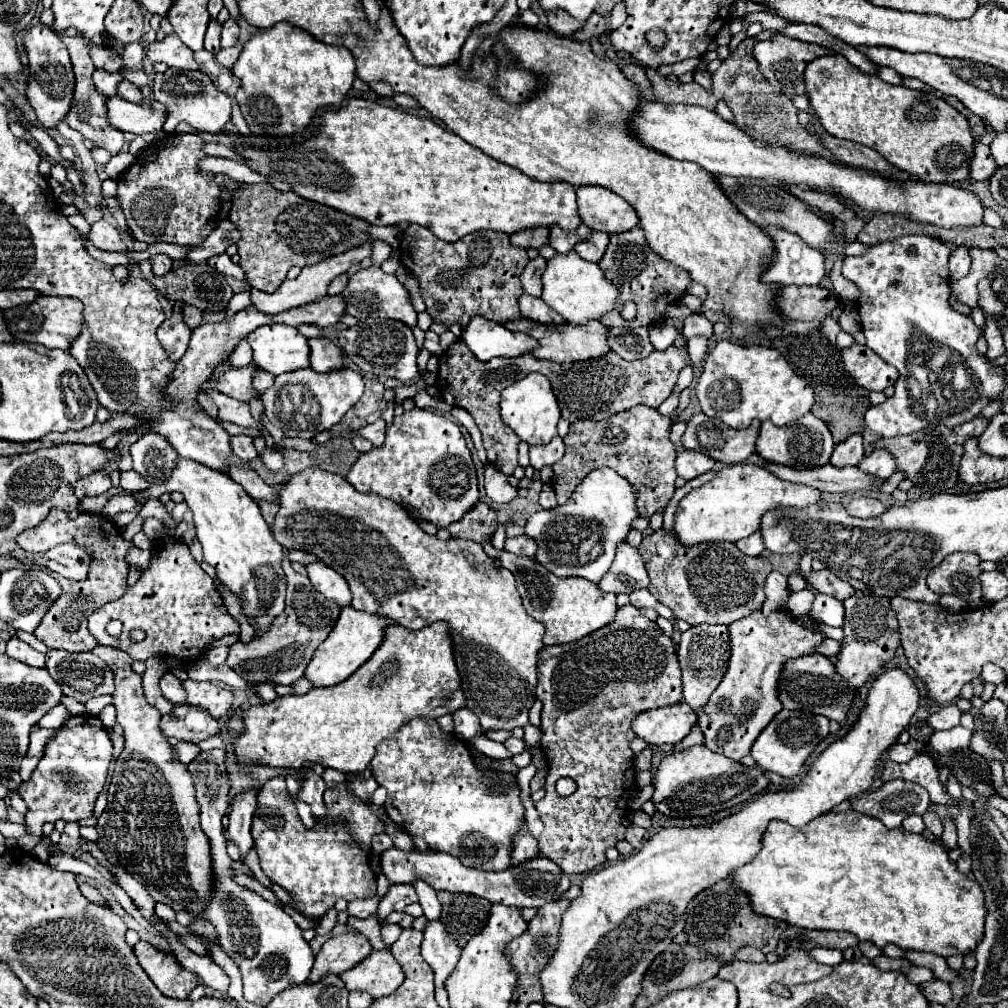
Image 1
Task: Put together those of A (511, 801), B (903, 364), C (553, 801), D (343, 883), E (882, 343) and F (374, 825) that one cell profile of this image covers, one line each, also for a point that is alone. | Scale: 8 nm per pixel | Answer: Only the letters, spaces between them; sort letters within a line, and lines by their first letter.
A
B E
C
D F

